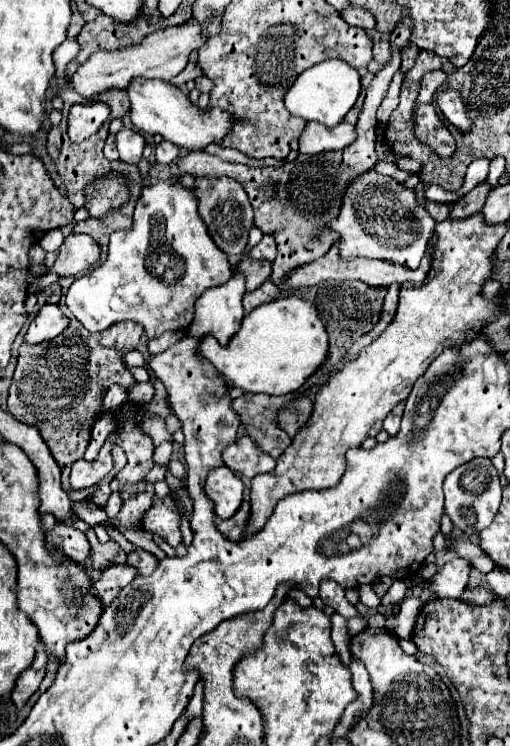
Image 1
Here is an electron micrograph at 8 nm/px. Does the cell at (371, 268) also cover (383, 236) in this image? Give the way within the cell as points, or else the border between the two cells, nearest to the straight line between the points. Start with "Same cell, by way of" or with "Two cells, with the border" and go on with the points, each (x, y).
Two cells, with the border (338, 245), (341, 258), (369, 257), (374, 259), (385, 259), (392, 263), (399, 263), (401, 266), (414, 268)

